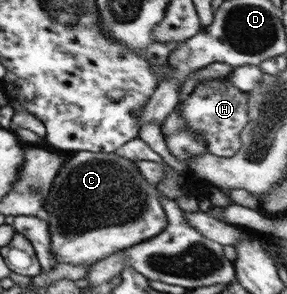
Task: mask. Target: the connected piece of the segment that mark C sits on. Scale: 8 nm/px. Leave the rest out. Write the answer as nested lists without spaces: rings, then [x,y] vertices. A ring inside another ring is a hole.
[[[76,152],[71,154],[71,158],[65,162],[56,178],[53,180],[50,186],[50,191],[46,197],[46,204],[44,204],[43,212],[44,218],[48,223],[48,230],[50,235],[50,248],[57,258],[59,264],[70,264],[70,265],[87,265],[91,266],[93,263],[100,261],[101,259],[111,256],[113,253],[117,253],[126,248],[133,247],[135,244],[140,244],[143,241],[147,241],[156,235],[159,235],[167,227],[168,219],[166,213],[164,212],[161,202],[157,195],[157,184],[147,181],[143,174],[137,169],[133,159],[125,159],[124,157],[119,157],[115,152],[111,153],[93,153],[93,152]]]

